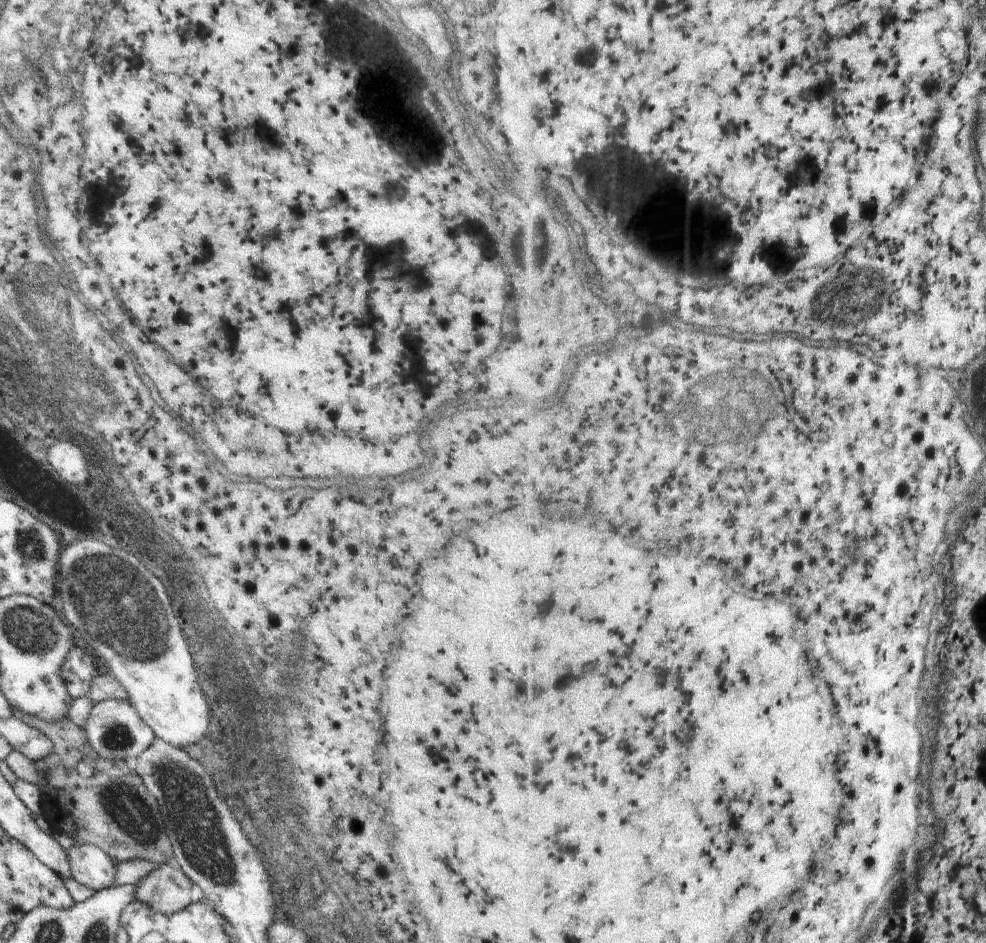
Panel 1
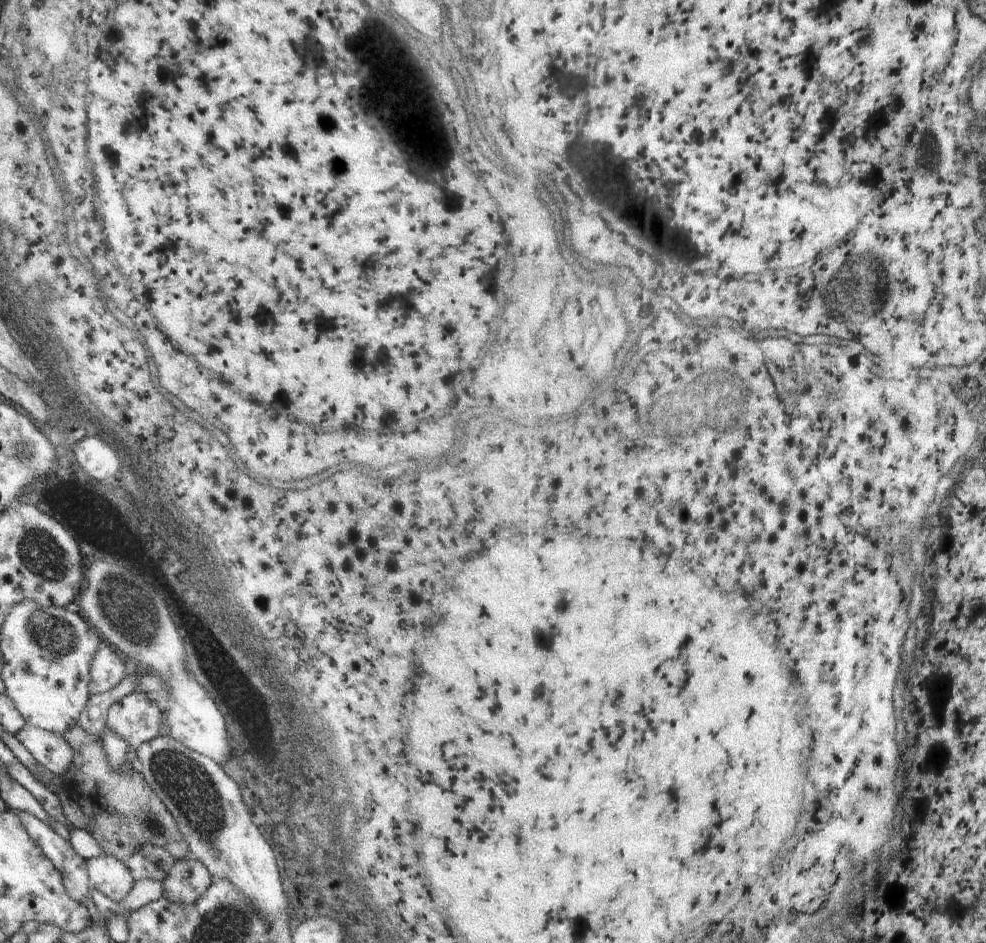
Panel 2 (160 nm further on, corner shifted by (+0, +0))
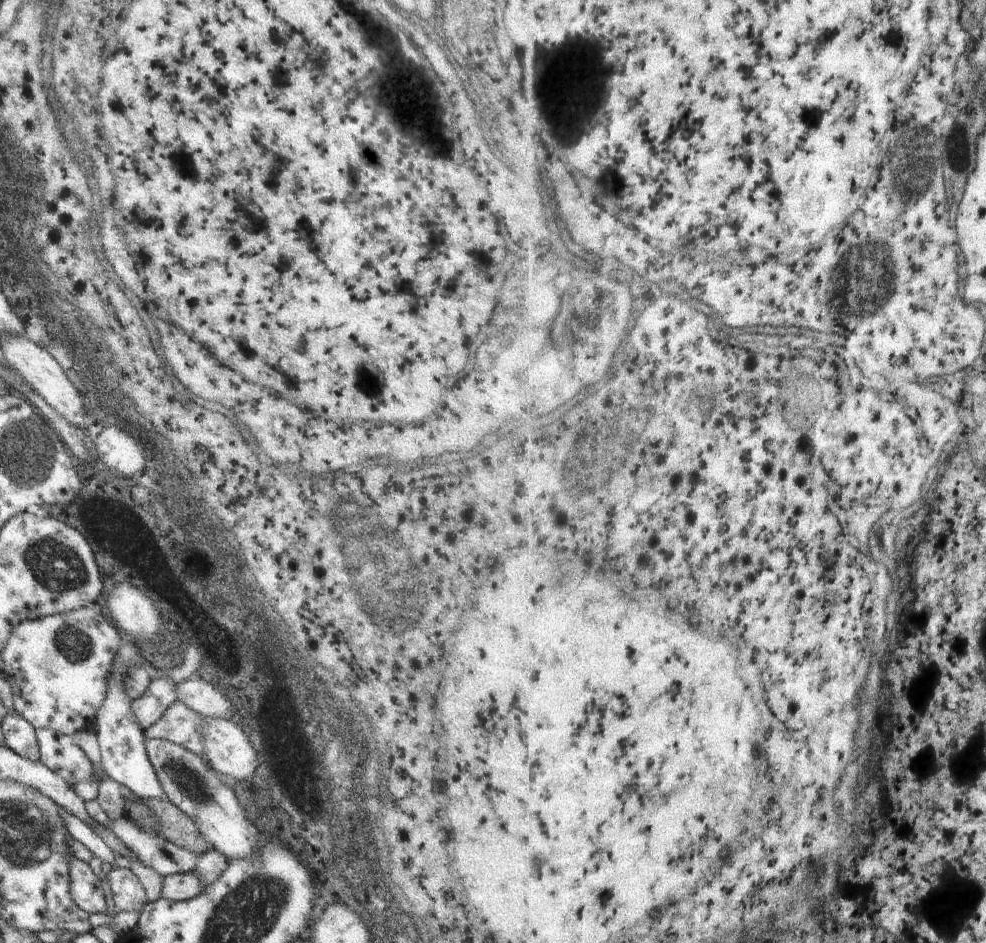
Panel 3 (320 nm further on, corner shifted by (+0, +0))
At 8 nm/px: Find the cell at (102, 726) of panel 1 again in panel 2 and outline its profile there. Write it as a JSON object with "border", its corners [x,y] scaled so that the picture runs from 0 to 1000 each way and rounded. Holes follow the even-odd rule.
{"border":[[[136,733],[111,751],[106,761],[106,770],[112,771],[123,782],[126,782],[133,789],[134,793],[137,794],[145,787],[162,780],[161,770],[164,766],[164,758],[161,745],[151,741],[148,735]]]}

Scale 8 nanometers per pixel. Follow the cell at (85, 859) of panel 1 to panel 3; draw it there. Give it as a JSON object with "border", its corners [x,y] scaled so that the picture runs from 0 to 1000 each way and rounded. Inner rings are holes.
{"border":[[[118,919],[108,927],[112,933],[118,967],[143,967],[149,958],[148,945],[140,930],[132,923]]]}

